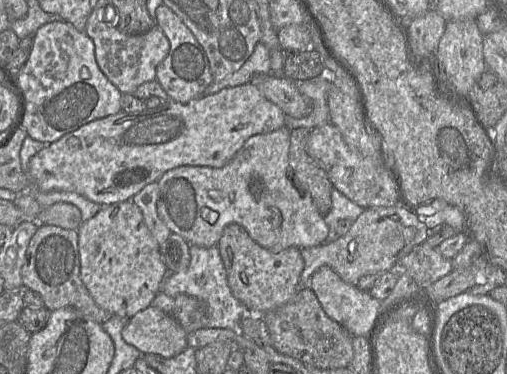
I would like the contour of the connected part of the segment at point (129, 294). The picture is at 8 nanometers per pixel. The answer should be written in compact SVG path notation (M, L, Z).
M132 200L102 206L77 232L80 278L96 304L125 320L151 306L169 270L140 208Z

